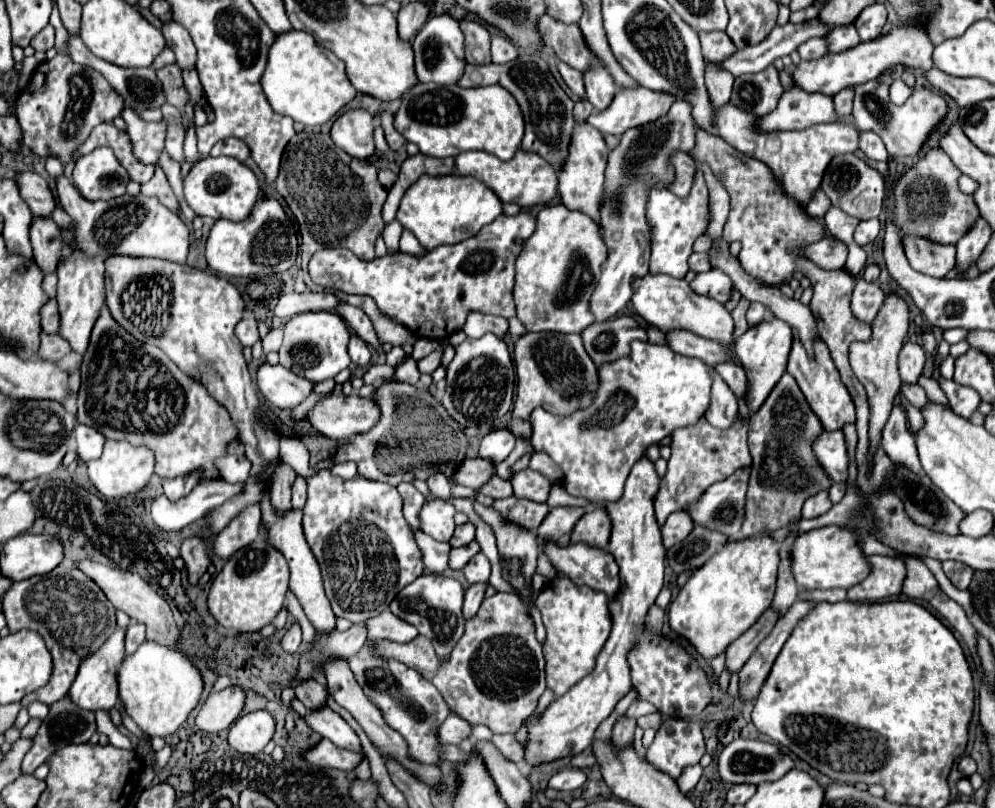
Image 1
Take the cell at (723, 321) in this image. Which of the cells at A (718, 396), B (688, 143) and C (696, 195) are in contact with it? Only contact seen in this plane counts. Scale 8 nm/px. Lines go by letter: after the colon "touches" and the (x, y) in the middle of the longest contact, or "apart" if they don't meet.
A: apart
B: touches (631, 286)
C: touches (667, 274)

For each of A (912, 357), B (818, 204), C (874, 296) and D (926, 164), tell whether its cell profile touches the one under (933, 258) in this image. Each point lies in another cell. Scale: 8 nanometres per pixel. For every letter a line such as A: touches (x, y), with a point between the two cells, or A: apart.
A: apart
B: apart
C: apart
D: touches (927, 239)

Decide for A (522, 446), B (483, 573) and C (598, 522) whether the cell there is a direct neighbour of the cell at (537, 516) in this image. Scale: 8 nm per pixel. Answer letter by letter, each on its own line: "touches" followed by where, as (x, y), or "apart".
A: apart
B: apart
C: apart

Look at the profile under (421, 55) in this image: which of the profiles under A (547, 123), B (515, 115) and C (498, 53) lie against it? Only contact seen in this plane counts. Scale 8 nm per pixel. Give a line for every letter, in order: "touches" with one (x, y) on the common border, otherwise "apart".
A: touches (462, 73)
B: touches (437, 83)
C: apart

